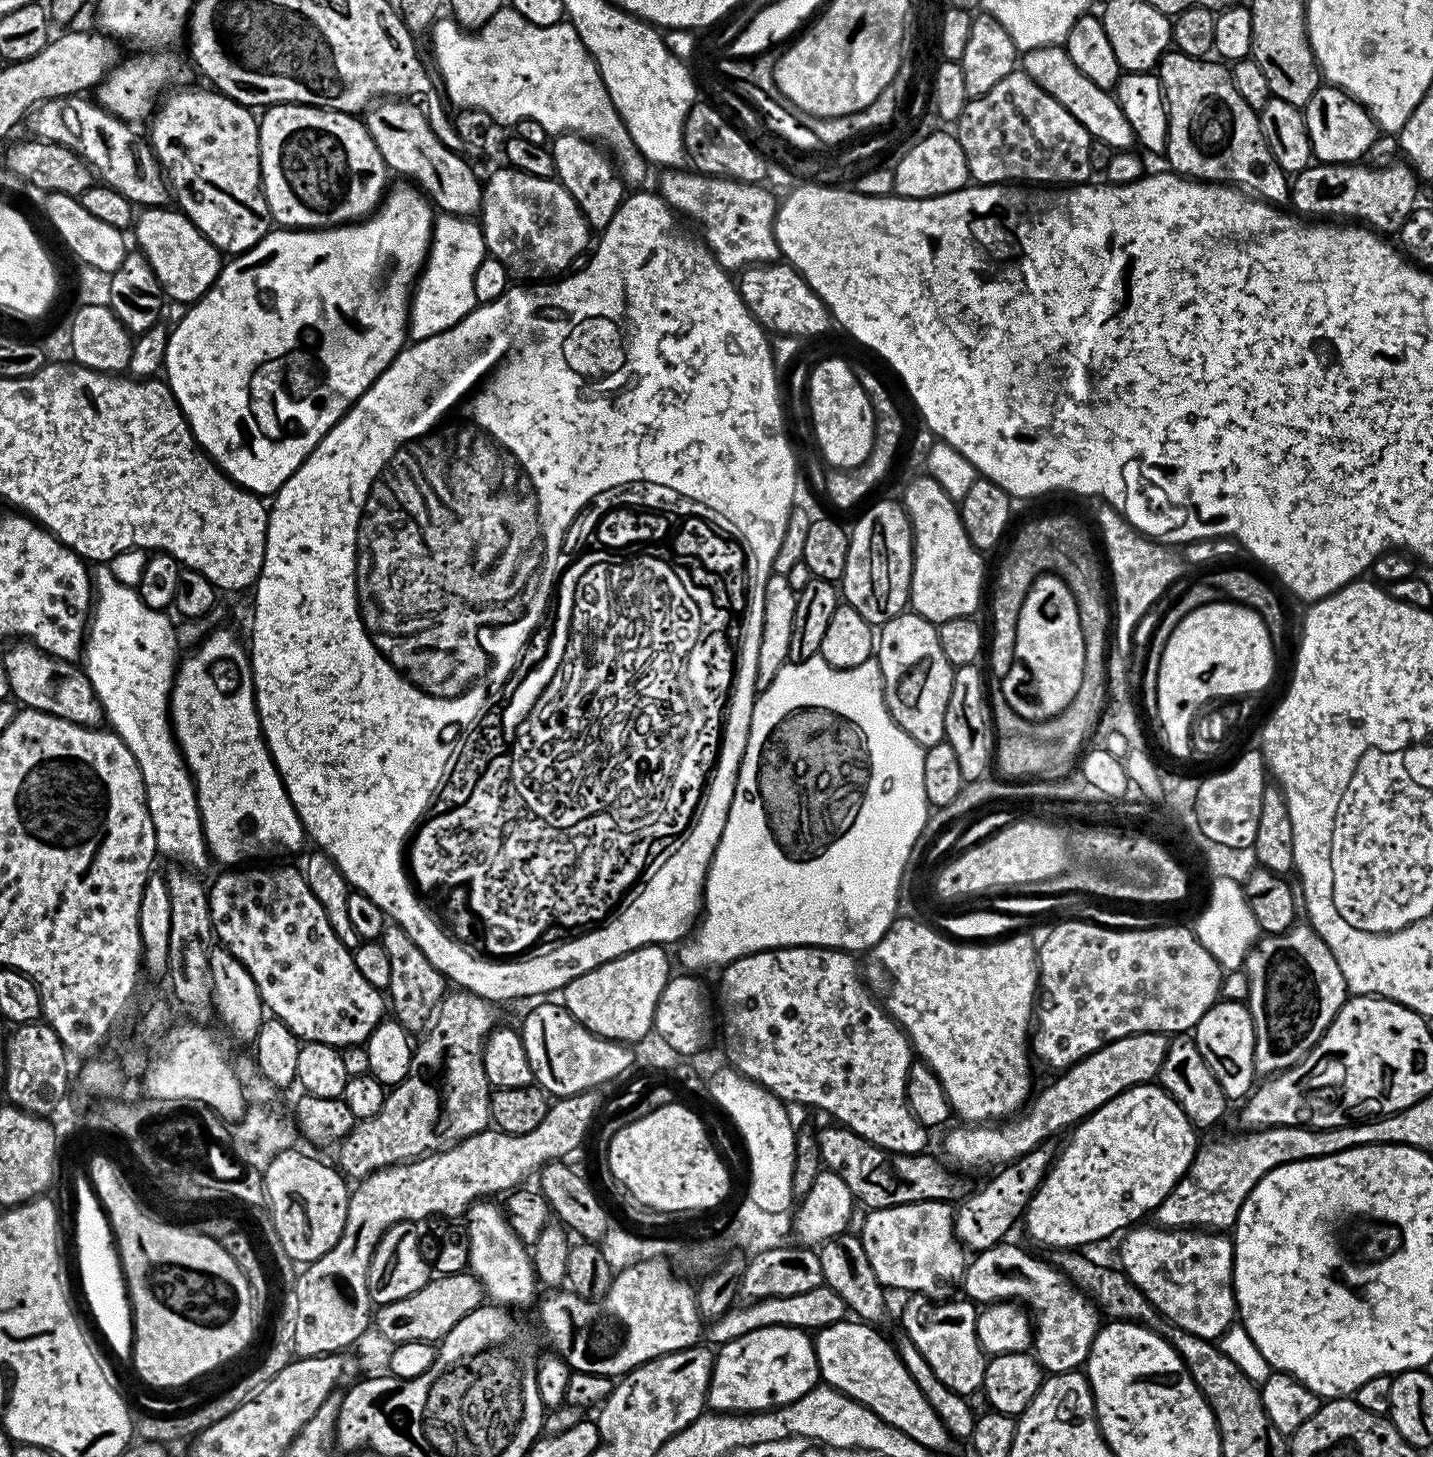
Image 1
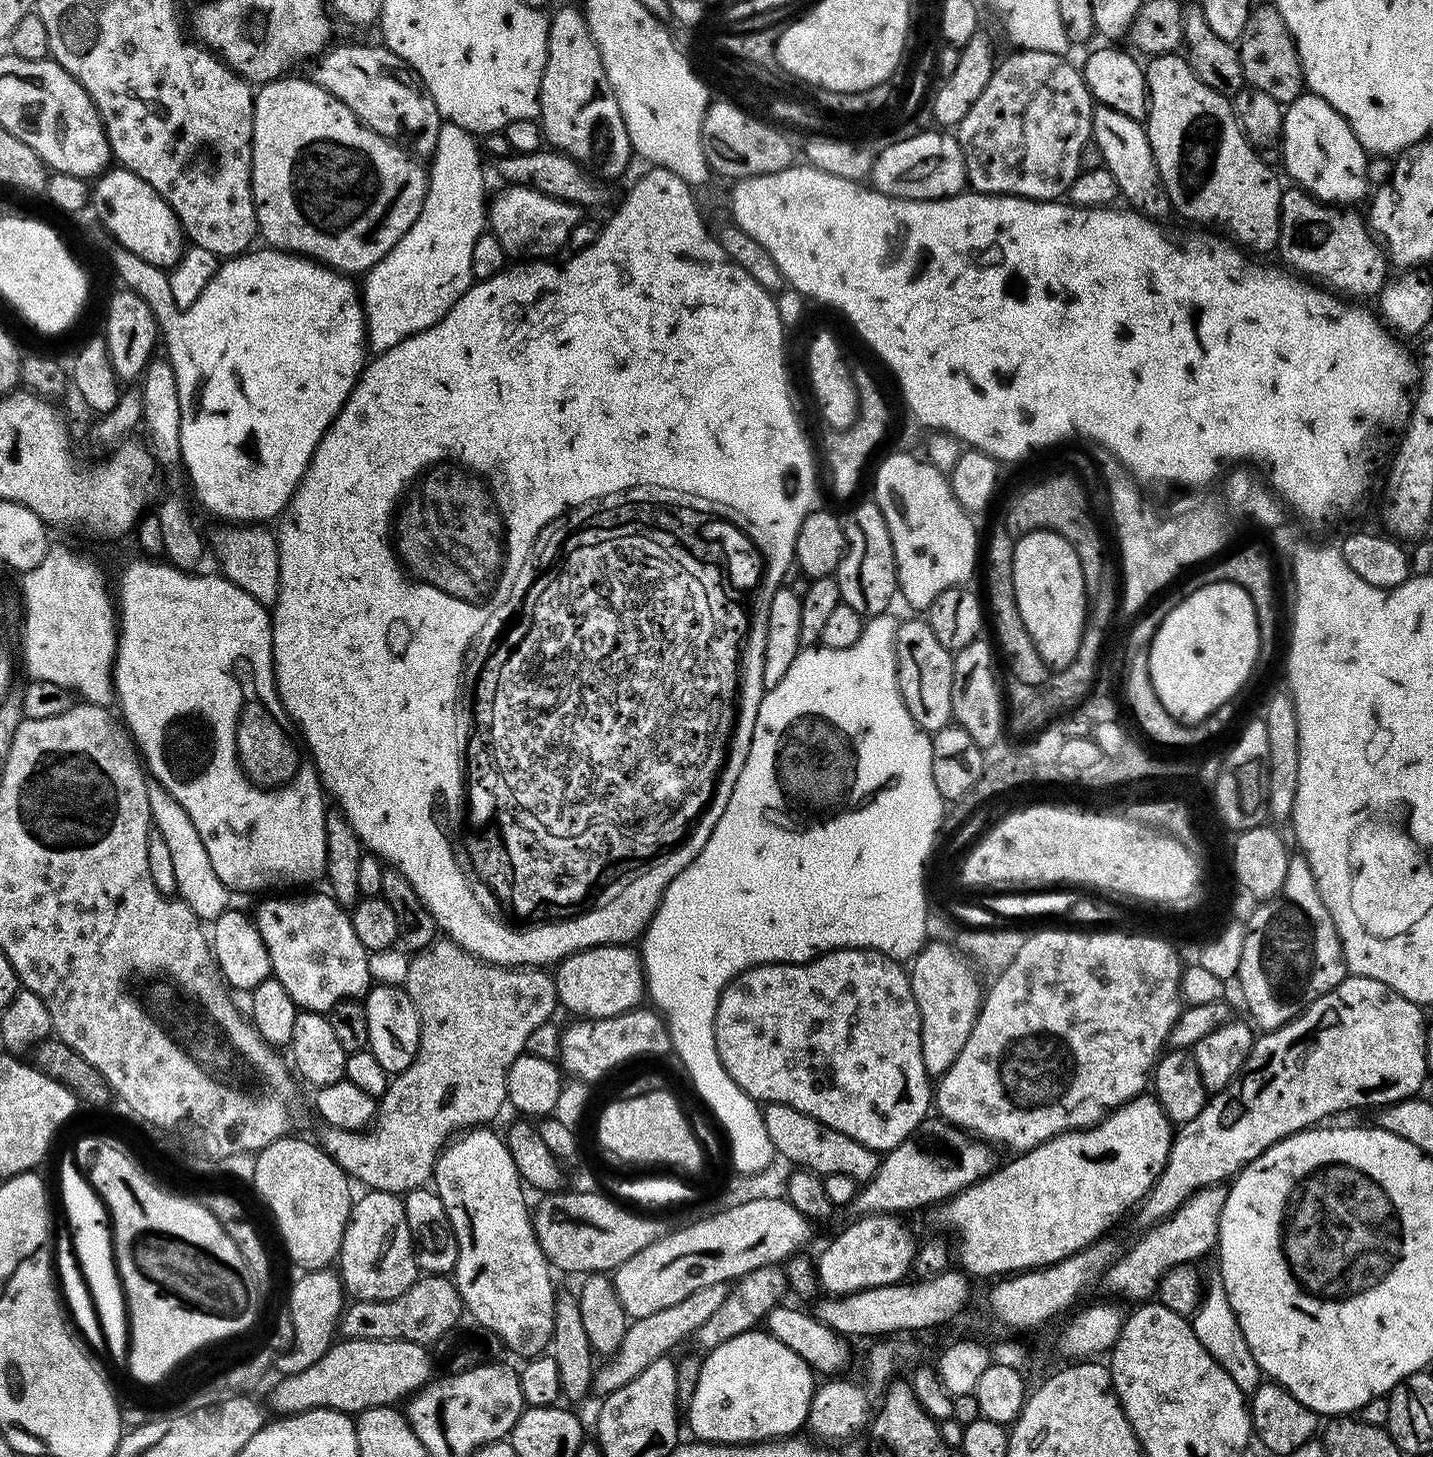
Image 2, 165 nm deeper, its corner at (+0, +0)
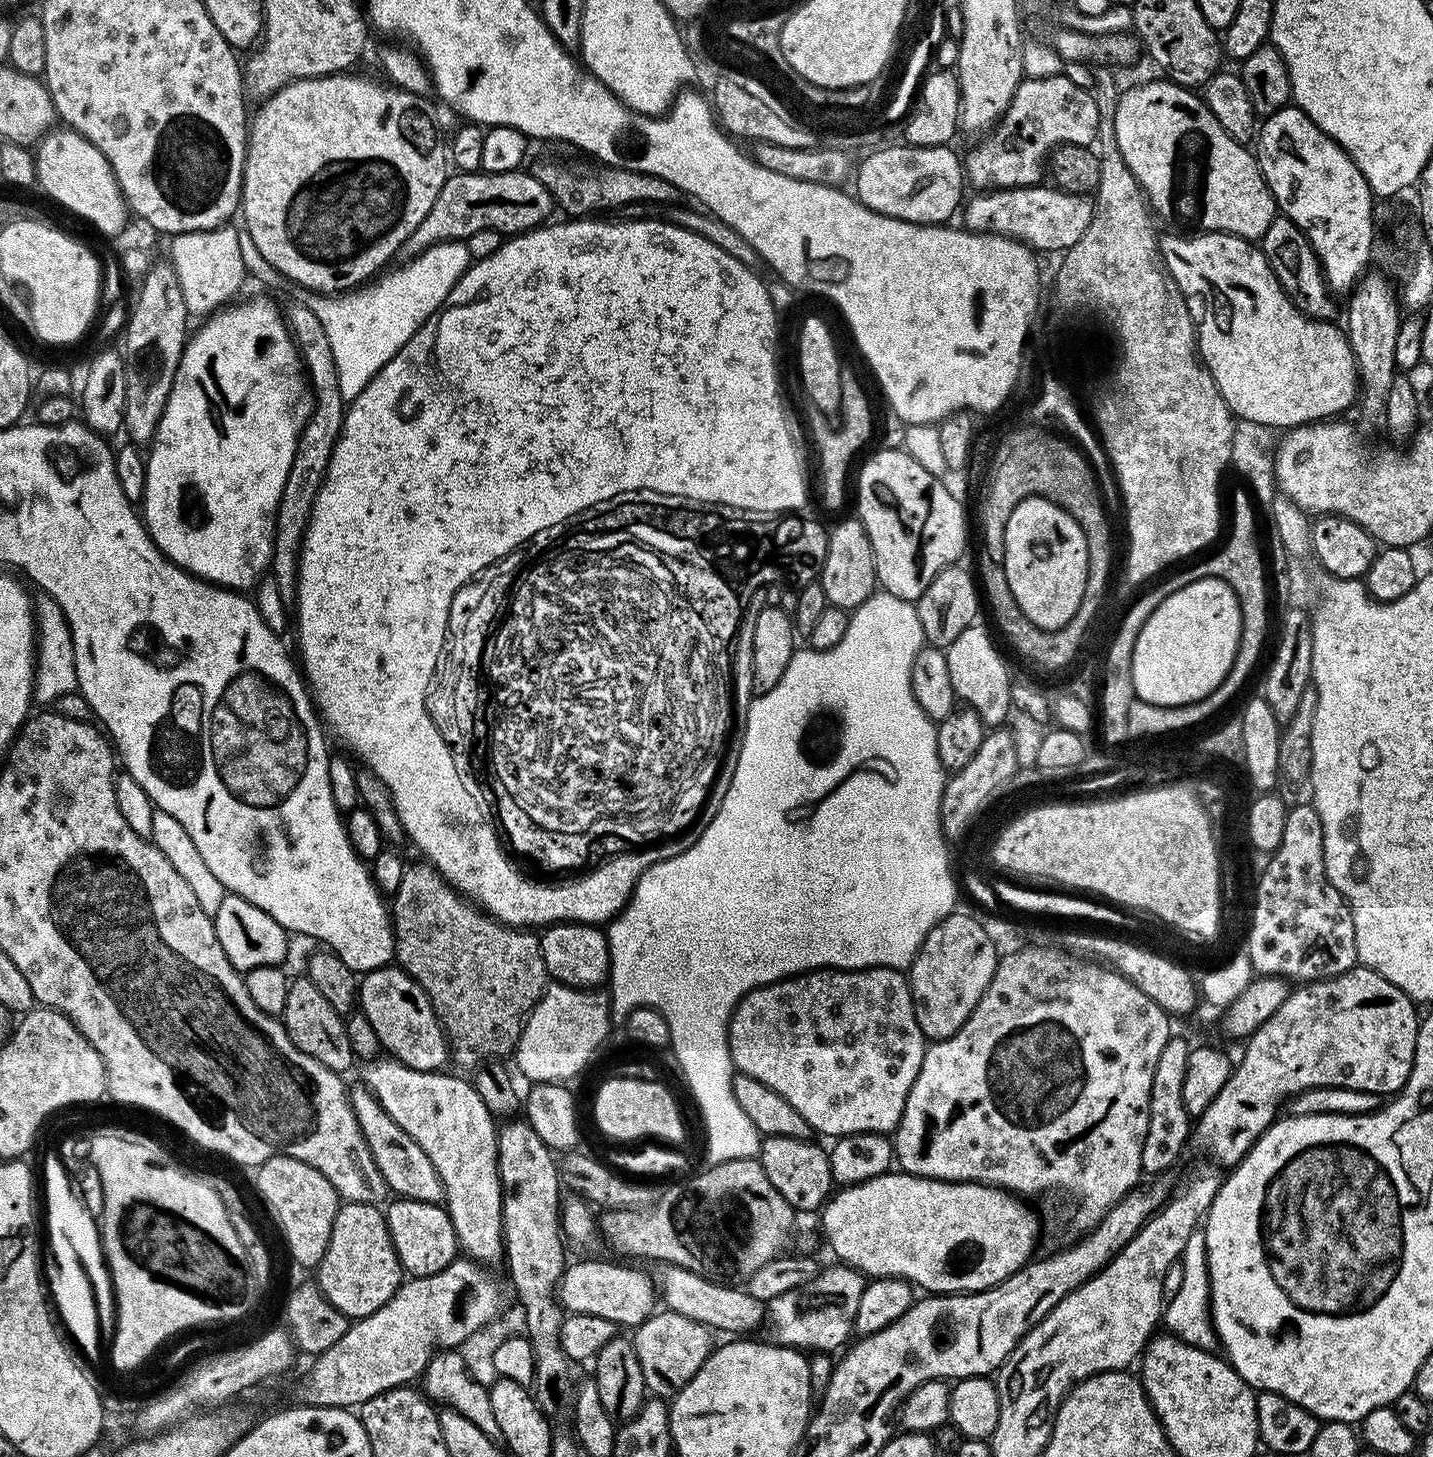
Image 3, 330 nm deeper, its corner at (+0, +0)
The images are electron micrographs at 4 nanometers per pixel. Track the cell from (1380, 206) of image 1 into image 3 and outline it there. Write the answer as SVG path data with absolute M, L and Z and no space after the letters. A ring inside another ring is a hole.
M1278 214L1270 222L1270 230L1262 238L1262 249L1278 282L1284 287L1285 293L1292 300L1297 310L1314 320L1331 321L1336 312L1336 304L1331 300L1330 289L1324 280L1324 271L1320 268L1320 259L1314 254L1310 242L1282 214ZM1329 296L1329 297L1328 297Z

